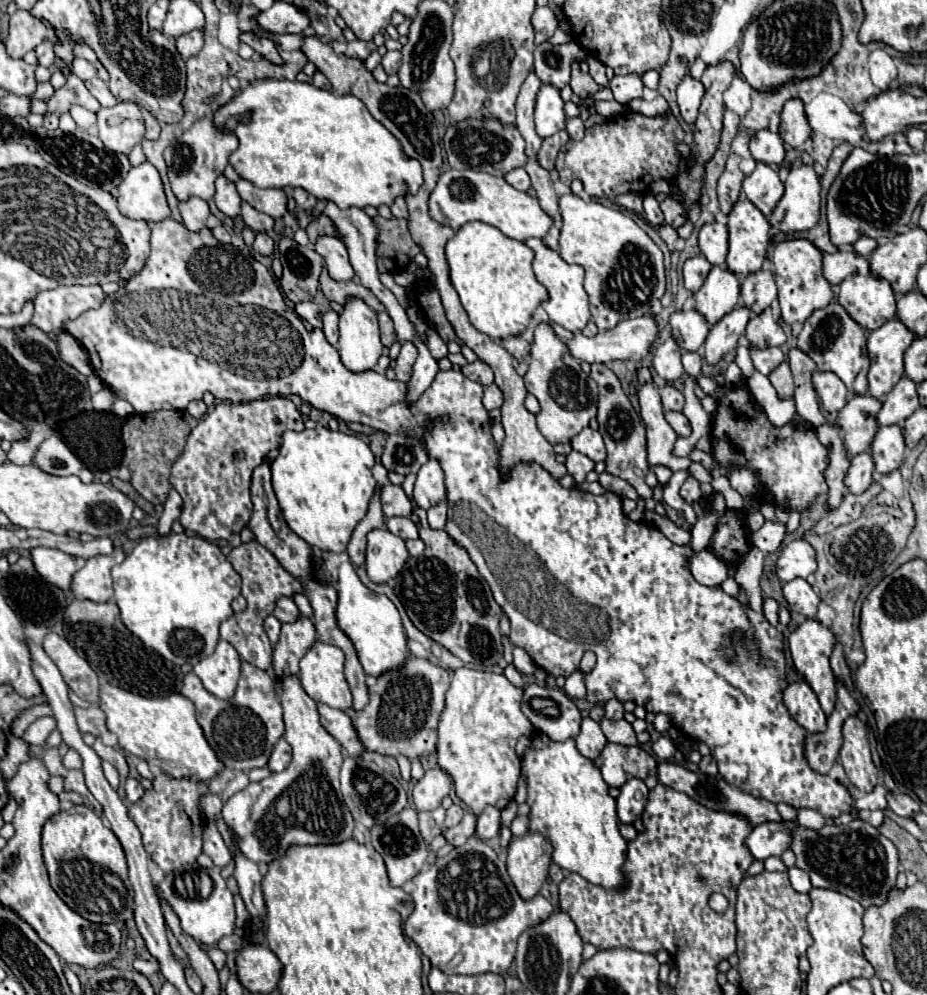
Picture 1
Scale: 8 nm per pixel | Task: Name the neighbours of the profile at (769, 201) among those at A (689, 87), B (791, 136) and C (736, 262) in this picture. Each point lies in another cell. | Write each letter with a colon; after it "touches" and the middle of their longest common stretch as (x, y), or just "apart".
A: apart
B: apart
C: touches (754, 205)

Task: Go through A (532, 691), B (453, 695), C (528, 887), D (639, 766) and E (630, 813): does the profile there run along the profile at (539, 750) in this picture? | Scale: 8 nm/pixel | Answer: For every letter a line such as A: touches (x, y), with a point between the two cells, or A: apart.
A: touches (552, 739)
B: touches (520, 766)
C: touches (548, 840)
D: touches (601, 773)
E: touches (616, 811)

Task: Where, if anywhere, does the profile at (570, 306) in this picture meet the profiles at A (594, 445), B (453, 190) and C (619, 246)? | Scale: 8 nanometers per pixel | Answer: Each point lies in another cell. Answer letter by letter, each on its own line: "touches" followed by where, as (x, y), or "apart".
A: apart
B: touches (533, 237)
C: touches (583, 280)

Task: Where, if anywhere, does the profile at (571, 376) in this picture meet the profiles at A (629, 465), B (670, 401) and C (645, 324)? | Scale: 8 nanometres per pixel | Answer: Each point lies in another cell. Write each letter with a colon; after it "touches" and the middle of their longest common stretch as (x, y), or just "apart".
A: touches (597, 392)
B: apart
C: touches (570, 353)

